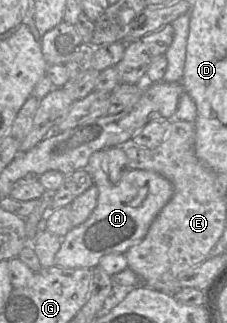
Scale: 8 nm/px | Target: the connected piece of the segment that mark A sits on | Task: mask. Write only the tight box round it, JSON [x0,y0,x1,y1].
[55,149,174,269]

